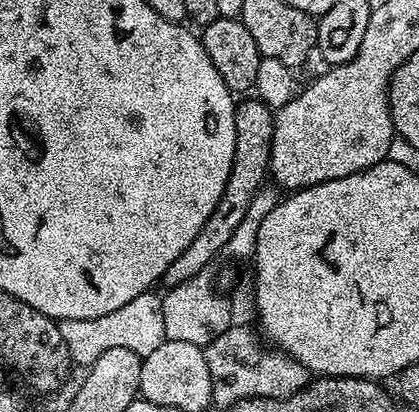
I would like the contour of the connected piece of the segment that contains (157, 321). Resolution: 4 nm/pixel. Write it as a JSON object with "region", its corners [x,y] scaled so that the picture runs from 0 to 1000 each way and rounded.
{"region":[[[356,704],[320,723],[317,733],[305,733],[253,765],[229,774],[158,774],[138,782],[141,808],[150,828],[158,830],[165,871],[196,893],[220,886],[234,867],[241,867],[253,850],[274,842],[298,842],[315,850],[337,869],[356,864],[391,835],[394,791],[389,789],[387,728],[389,721],[370,706]]]}

